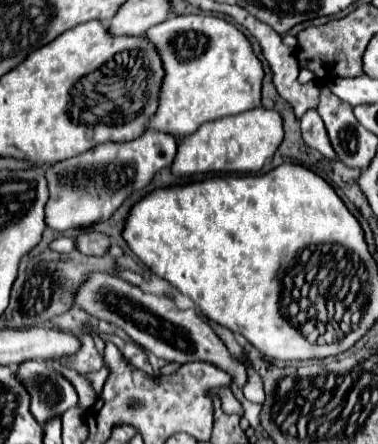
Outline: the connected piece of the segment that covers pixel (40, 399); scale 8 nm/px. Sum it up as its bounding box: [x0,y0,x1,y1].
[16,361,78,425]

